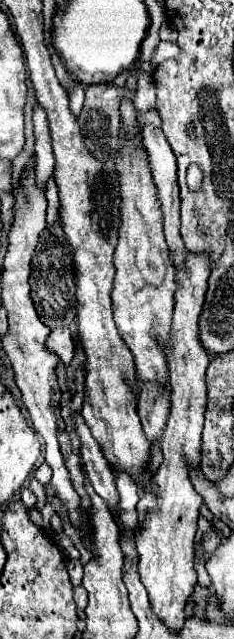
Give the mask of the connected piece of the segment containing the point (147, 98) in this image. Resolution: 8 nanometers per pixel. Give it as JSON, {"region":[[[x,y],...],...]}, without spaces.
{"region":[[[140,74],[137,80],[136,96],[133,105],[136,110],[149,110],[155,107],[156,89],[150,76]]]}

